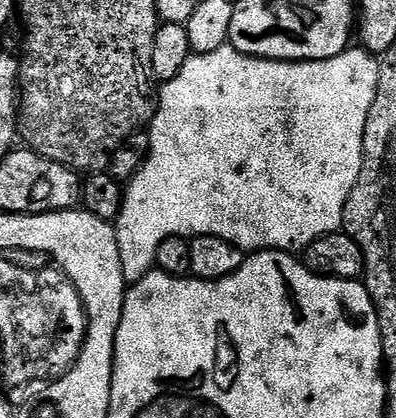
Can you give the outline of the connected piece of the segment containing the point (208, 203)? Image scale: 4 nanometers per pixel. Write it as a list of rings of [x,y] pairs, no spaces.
[[[225,46],[210,54],[192,55],[182,66],[178,78],[163,81],[158,92],[158,103],[150,121],[148,134],[148,157],[138,170],[138,174],[127,181],[124,188],[124,201],[120,207],[118,218],[114,221],[118,238],[118,254],[122,258],[122,274],[129,285],[141,280],[147,272],[156,268],[158,246],[166,242],[166,238],[182,236],[217,236],[226,238],[234,246],[238,246],[245,254],[253,252],[290,252],[300,254],[316,239],[324,235],[339,233],[344,226],[346,202],[354,190],[364,165],[364,135],[366,134],[366,118],[370,114],[370,106],[376,97],[380,81],[380,60],[373,53],[360,46],[349,47],[347,52],[329,60],[302,60],[289,62],[286,60],[263,60],[257,56],[242,54],[237,48]]]

